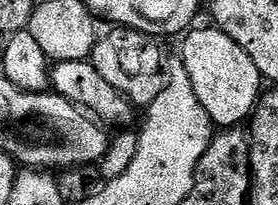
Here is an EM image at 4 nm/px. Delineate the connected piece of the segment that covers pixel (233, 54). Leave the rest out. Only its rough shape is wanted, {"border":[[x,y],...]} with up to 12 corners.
{"border":[[193,27],[182,63],[213,125],[243,125],[262,77],[221,28]]}

